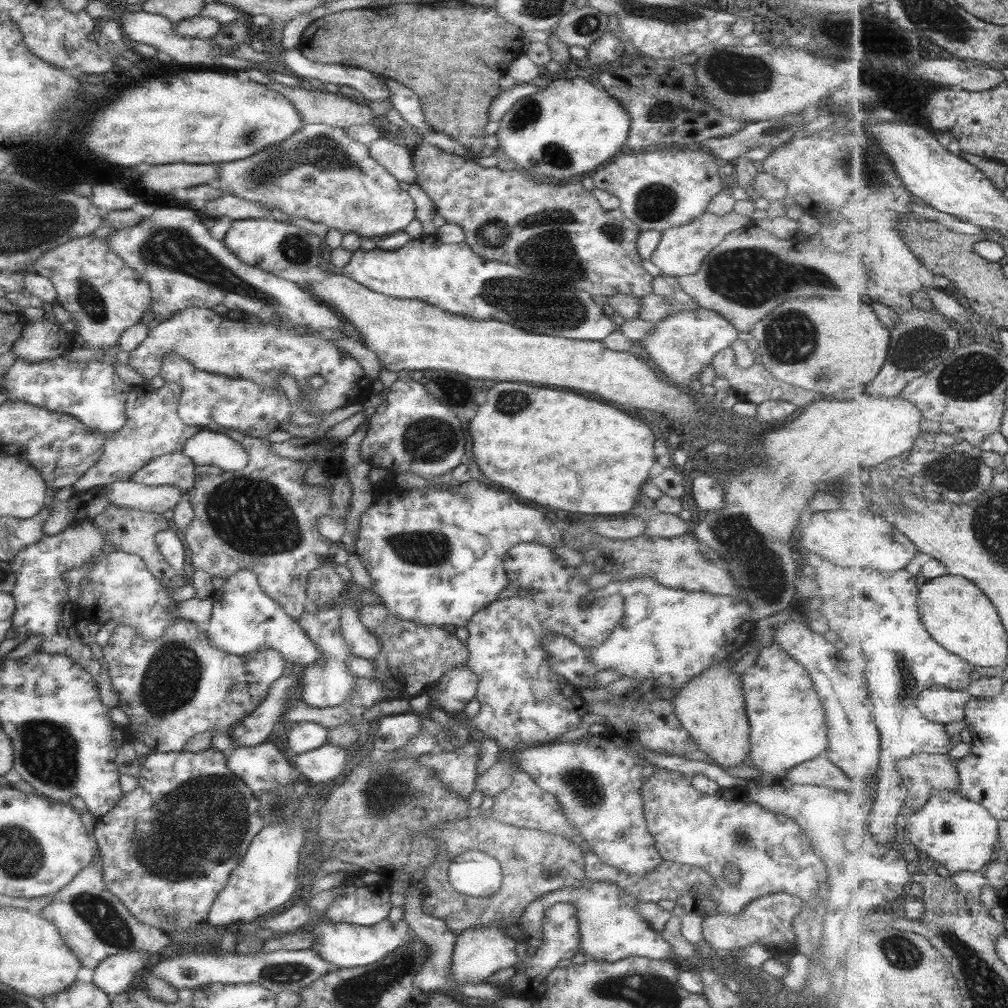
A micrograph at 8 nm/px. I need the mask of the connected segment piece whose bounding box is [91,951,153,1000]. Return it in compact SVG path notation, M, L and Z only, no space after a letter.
M147 951L110 954L94 968L91 984L105 992L111 1000L127 990L129 984L142 975L152 955Z

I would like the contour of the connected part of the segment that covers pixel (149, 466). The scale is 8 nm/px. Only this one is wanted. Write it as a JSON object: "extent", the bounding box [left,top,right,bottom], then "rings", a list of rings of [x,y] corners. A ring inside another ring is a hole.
{"extent":[131,452,194,494],"rings":[[[182,452],[153,458],[131,475],[131,480],[148,487],[174,486],[183,494],[193,486],[194,464]]]}

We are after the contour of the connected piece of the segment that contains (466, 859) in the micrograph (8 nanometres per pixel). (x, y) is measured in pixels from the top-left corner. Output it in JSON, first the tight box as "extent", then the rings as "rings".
{"extent":[446,851,502,898],"rings":[[[464,851],[455,857],[446,871],[449,886],[459,894],[475,898],[491,896],[502,880],[500,865],[478,851]]]}

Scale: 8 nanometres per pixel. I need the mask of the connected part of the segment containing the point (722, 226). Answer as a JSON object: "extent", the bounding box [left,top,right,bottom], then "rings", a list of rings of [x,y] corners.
{"extent":[648,211,752,278],"rings":[[[705,211],[701,216],[694,218],[687,224],[673,226],[664,230],[648,260],[659,268],[661,275],[675,278],[692,275],[699,268],[707,253],[713,250],[727,233],[731,233],[735,229],[741,229],[751,223],[752,221],[749,217],[733,212],[723,216],[715,216]]]}

